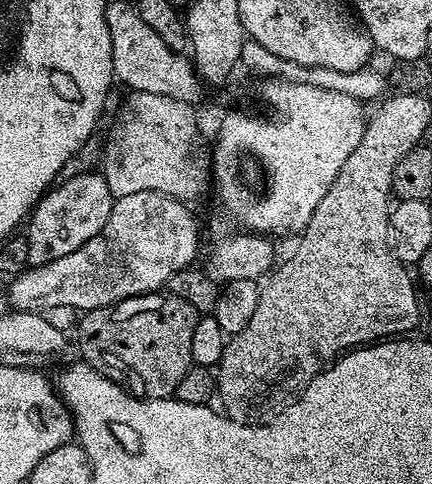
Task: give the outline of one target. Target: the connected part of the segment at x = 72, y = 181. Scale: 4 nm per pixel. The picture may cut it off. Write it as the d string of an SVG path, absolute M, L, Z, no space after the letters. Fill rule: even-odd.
M101 172L74 174L65 178L43 194L28 219L24 233L28 240L31 267L60 260L62 256L68 256L68 252L76 252L76 248L88 244L92 236L102 231L114 207L115 198Z

